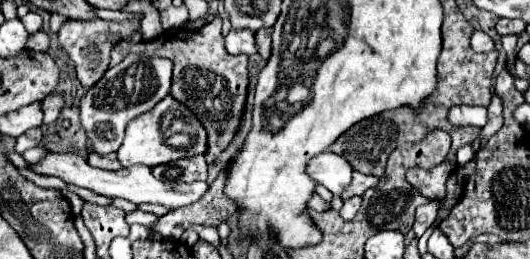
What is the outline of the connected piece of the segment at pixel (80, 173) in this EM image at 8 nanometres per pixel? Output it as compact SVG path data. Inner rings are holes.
M48 151L38 163L32 163L30 169L38 175L44 177L60 177L64 183L68 185L76 185L76 187L84 187L90 189L98 195L106 195L106 197L122 197L128 199L132 203L160 203L164 207L184 207L190 205L194 201L198 201L208 190L209 185L205 181L196 181L194 185L178 185L178 189L158 181L150 169L146 169L146 165L134 165L128 169L120 169L120 171L100 171L94 169L86 163L84 157L74 155L74 153L54 153Z

